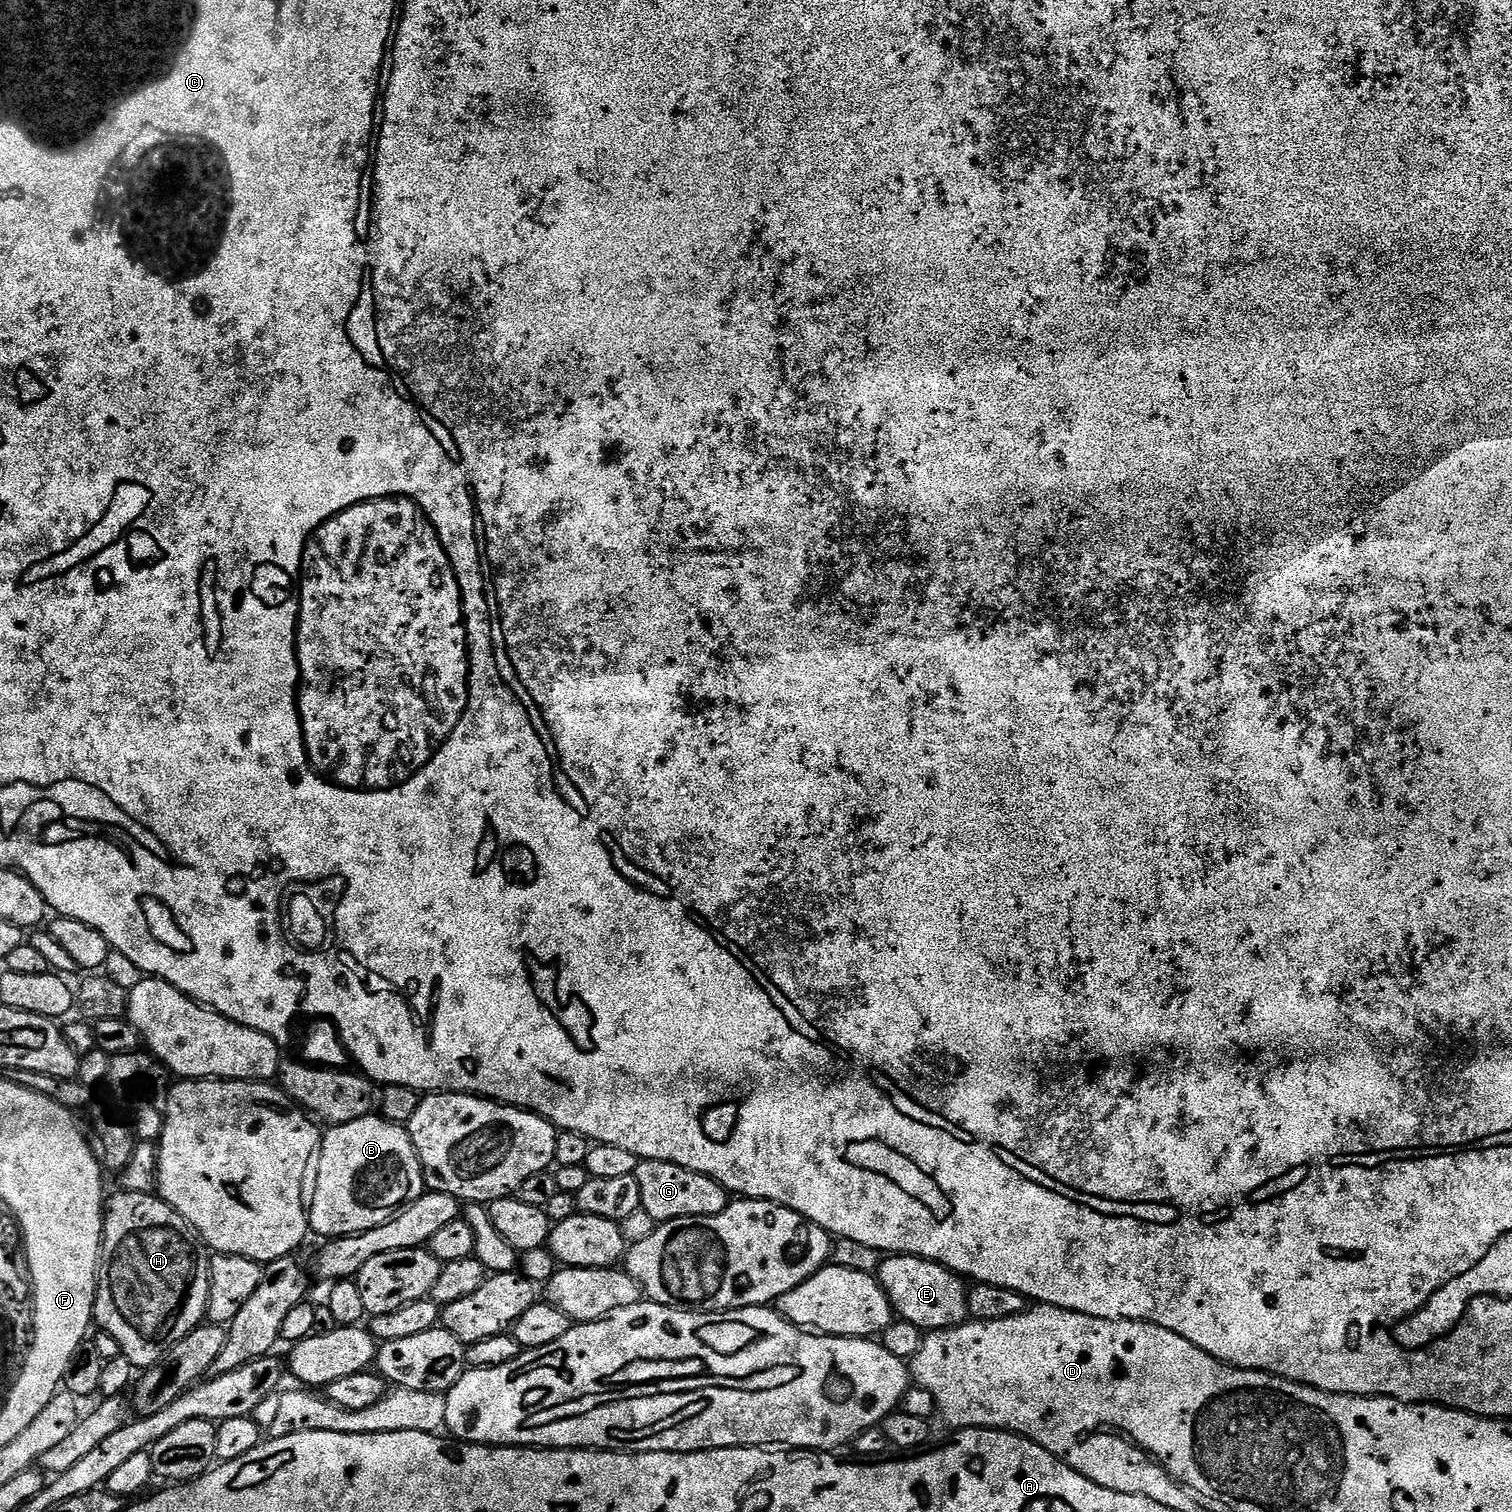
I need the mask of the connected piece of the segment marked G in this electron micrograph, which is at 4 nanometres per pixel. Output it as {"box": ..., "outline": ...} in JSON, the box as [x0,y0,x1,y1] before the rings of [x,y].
{"box":[636,1160,730,1222],"outline":[[[640,1160],[636,1166],[636,1181],[640,1195],[640,1207],[658,1222],[683,1216],[713,1216],[722,1214],[730,1202],[730,1193],[716,1180],[694,1170],[686,1170],[677,1164],[661,1160]]]}

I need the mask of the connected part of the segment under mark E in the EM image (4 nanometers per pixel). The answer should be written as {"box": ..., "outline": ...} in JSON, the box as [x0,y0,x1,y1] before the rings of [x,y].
{"box":[878,1254,969,1333],"outline":[[[888,1254],[881,1259],[878,1279],[893,1313],[899,1319],[918,1326],[925,1333],[953,1328],[969,1319],[969,1285],[965,1277],[956,1275],[938,1262],[921,1256]]]}

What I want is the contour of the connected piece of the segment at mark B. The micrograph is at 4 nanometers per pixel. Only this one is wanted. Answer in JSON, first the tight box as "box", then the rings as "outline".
{"box":[307,1114,426,1238],"outline":[[[379,1114],[363,1116],[354,1122],[333,1124],[323,1133],[314,1160],[316,1181],[310,1184],[310,1199],[307,1201],[308,1226],[313,1233],[323,1238],[353,1236],[374,1226],[382,1226],[392,1219],[406,1204],[413,1204],[424,1195],[426,1185],[420,1169],[420,1159],[412,1145],[407,1127],[384,1119]]]}

